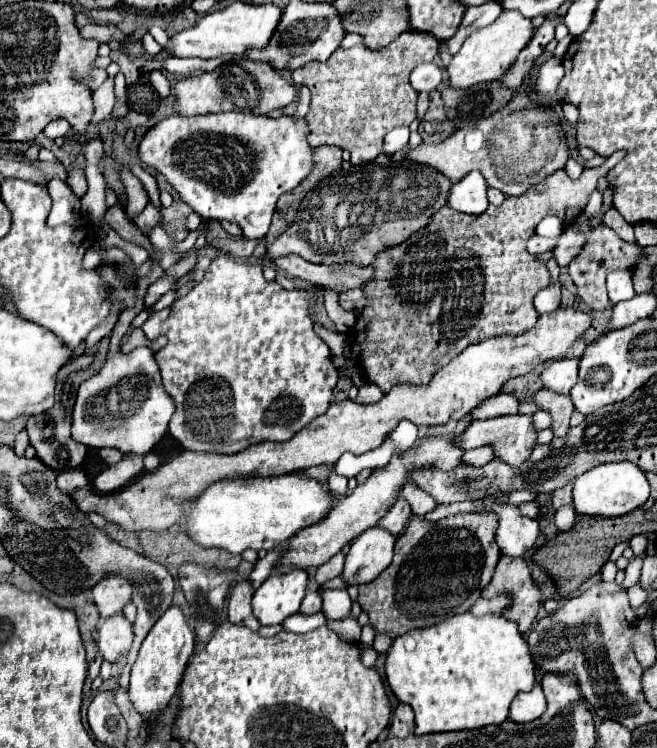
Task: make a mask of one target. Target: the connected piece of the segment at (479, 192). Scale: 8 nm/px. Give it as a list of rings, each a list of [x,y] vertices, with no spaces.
[[[471,172],[465,180],[453,184],[449,200],[449,208],[463,212],[463,214],[481,214],[487,210],[487,182],[479,172]]]

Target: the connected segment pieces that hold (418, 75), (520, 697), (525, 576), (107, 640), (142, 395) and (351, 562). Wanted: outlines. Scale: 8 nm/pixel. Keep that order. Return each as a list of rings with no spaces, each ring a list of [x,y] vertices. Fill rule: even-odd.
[[[433,62],[427,64],[417,64],[415,70],[411,72],[411,86],[417,92],[431,92],[441,84],[441,68]]]
[[[535,684],[535,688],[531,692],[521,692],[517,694],[517,698],[511,704],[511,714],[509,720],[513,722],[531,722],[537,720],[543,712],[545,712],[547,704],[545,704],[545,696],[539,684]]]
[[[501,556],[493,580],[483,592],[483,598],[493,598],[499,594],[509,594],[513,598],[513,606],[505,612],[505,616],[519,624],[519,630],[525,634],[539,610],[541,592],[531,580],[529,568],[523,558]]]
[[[123,614],[101,620],[97,628],[97,648],[107,662],[117,662],[133,644],[133,626]]]
[[[113,330],[110,337],[110,344],[107,353],[107,364],[103,366],[103,370],[97,374],[97,376],[91,376],[89,380],[85,380],[81,386],[79,386],[79,394],[77,394],[77,402],[75,402],[75,408],[73,408],[73,440],[89,446],[89,448],[117,448],[119,452],[123,454],[149,454],[157,444],[159,440],[165,436],[167,432],[167,424],[175,412],[175,400],[165,392],[163,384],[161,384],[161,374],[159,374],[159,366],[155,366],[155,356],[149,348],[141,346],[141,348],[135,348],[133,352],[129,354],[121,354],[120,341],[122,339],[121,330]]]
[[[379,526],[369,528],[359,538],[355,538],[341,574],[345,584],[359,586],[375,580],[391,564],[395,540],[397,536],[385,532]]]

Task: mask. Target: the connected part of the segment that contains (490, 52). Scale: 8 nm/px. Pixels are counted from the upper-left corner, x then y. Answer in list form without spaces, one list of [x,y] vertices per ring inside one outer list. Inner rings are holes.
[[[505,10],[493,24],[473,32],[465,40],[461,50],[453,56],[453,60],[447,66],[451,86],[453,88],[469,88],[479,82],[499,80],[515,64],[519,52],[529,44],[529,40],[535,36],[535,32],[537,32],[537,28],[521,12]]]

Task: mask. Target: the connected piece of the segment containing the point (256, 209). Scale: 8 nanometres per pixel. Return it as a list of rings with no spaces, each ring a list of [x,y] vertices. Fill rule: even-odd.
[[[223,112],[215,116],[171,116],[153,126],[139,144],[139,158],[149,168],[165,174],[171,186],[179,192],[201,218],[205,220],[229,220],[237,222],[243,230],[243,238],[257,240],[269,230],[271,216],[275,212],[277,198],[291,192],[311,172],[313,148],[305,142],[307,124],[305,120],[295,122],[291,116],[267,118],[247,116],[243,112]]]

